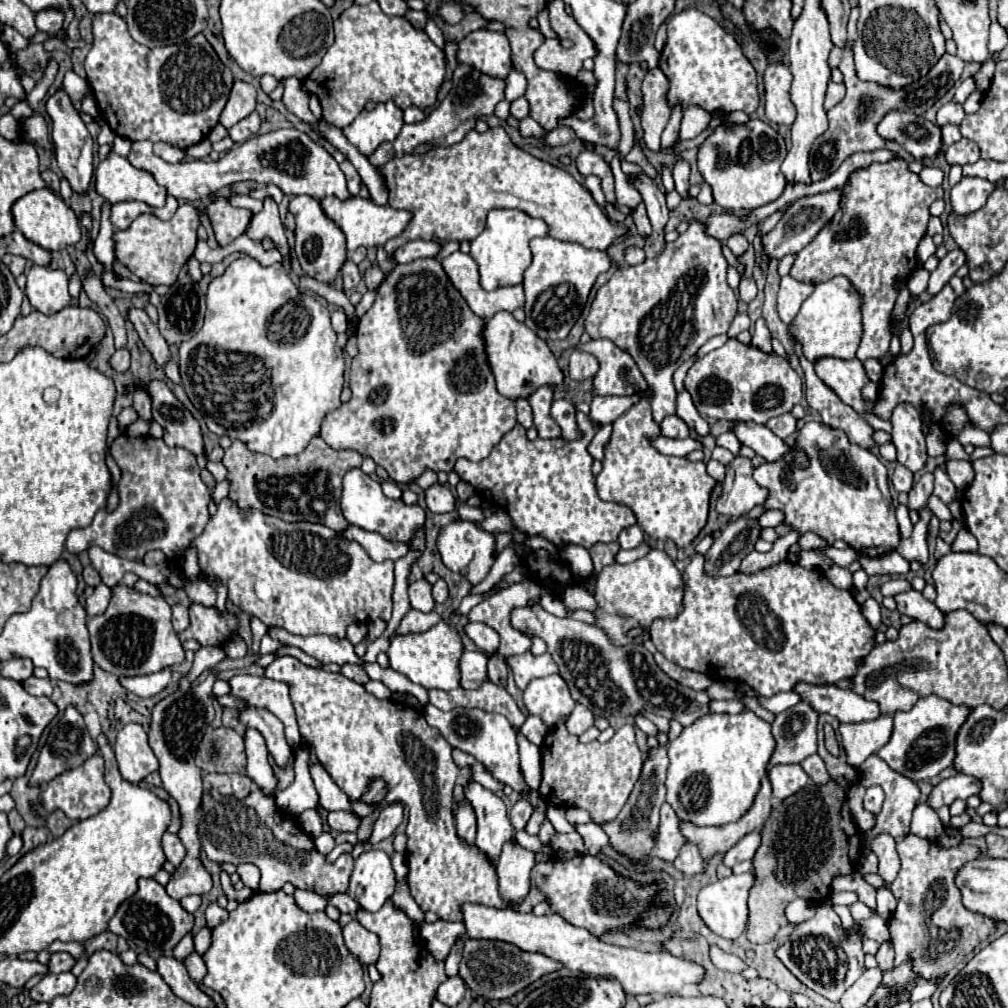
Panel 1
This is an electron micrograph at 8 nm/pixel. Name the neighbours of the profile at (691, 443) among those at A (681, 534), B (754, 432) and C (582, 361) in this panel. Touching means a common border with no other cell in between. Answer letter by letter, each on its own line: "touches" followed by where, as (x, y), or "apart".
A: touches (664, 453)
B: apart
C: apart

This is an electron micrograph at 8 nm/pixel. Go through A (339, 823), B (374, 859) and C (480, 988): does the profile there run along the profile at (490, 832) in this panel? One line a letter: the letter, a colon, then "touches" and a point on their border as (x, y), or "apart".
A: apart
B: apart
C: apart

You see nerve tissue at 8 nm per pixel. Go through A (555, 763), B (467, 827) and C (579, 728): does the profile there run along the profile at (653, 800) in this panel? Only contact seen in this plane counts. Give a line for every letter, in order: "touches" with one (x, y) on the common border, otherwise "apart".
A: touches (631, 792)
B: apart
C: apart

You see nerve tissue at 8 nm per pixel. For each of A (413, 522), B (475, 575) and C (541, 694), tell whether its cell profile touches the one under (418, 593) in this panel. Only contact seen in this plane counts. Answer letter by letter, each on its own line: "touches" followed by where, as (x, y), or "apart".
A: apart
B: apart
C: apart

